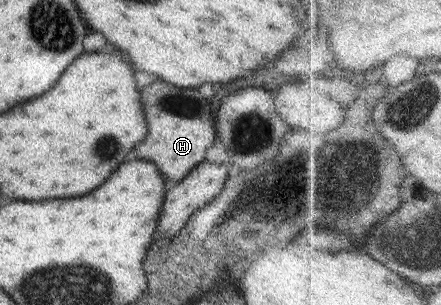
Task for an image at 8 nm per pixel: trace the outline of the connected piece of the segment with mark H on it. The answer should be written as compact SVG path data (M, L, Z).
M163 80L141 88L141 103L147 121L147 137L135 147L139 159L151 161L165 180L181 181L205 159L205 151L216 141L215 125L209 117L209 101L195 88L173 89Z

